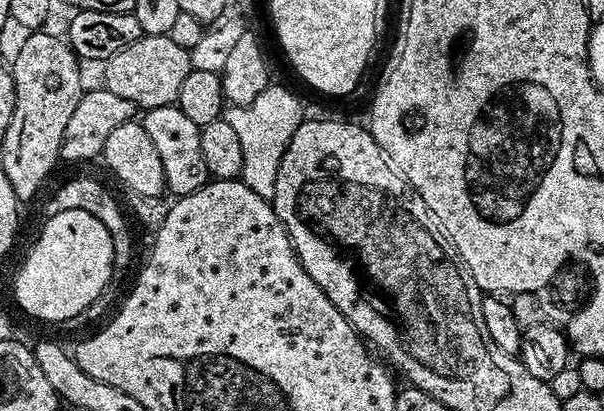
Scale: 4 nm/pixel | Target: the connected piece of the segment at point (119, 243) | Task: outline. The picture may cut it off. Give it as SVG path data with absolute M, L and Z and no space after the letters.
M82 176L79 180L70 180L67 184L60 185L50 200L49 211L55 213L64 210L84 210L88 214L92 214L92 218L100 218L100 222L104 222L104 230L108 230L108 234L112 238L112 250L114 251L114 269L110 275L110 285L80 314L64 321L64 328L70 332L78 332L81 328L88 327L89 324L97 325L115 307L114 295L117 294L118 287L125 282L126 275L130 272L130 263L134 260L134 236L130 233L131 221L128 216L128 221L126 221L126 216L122 213L121 206L114 201L113 194L98 180L89 180L88 177Z

